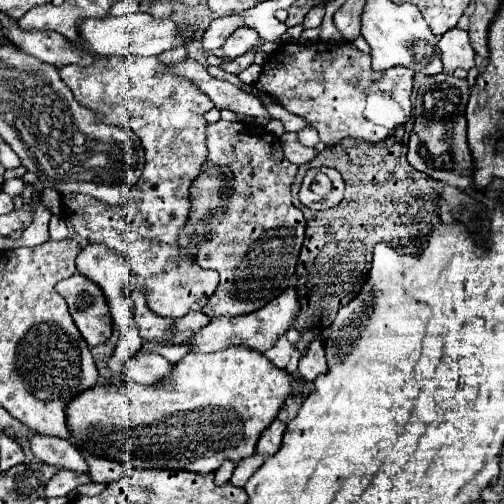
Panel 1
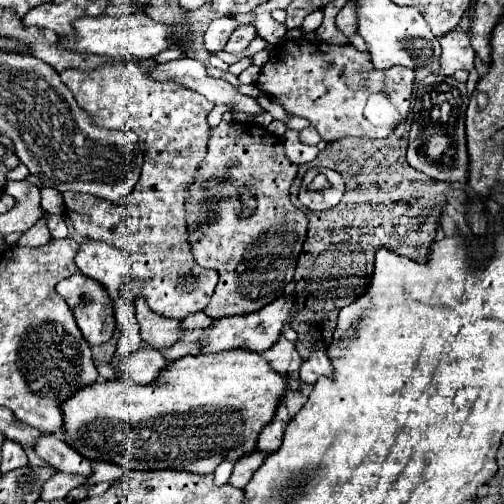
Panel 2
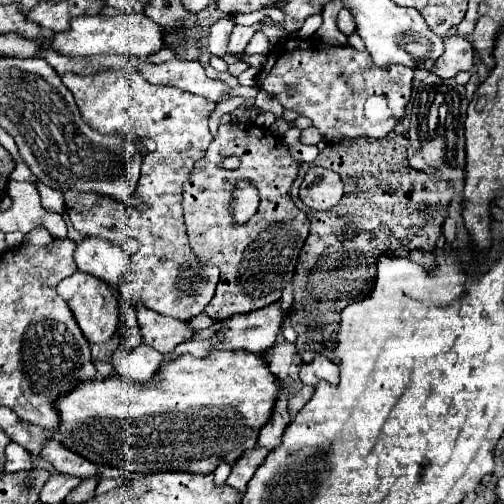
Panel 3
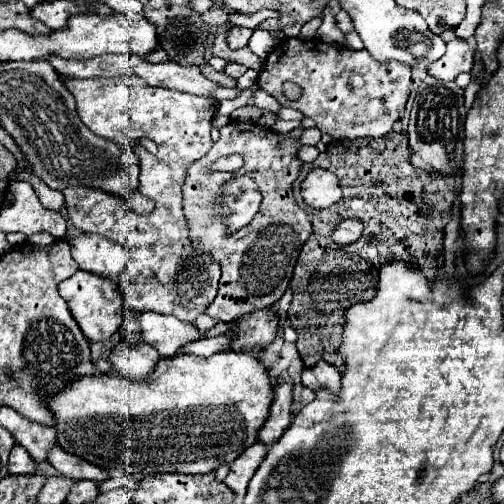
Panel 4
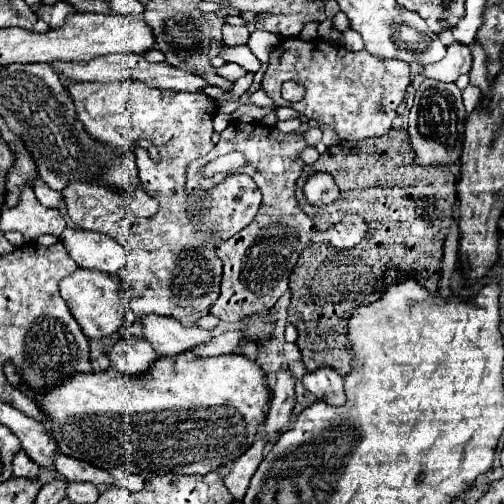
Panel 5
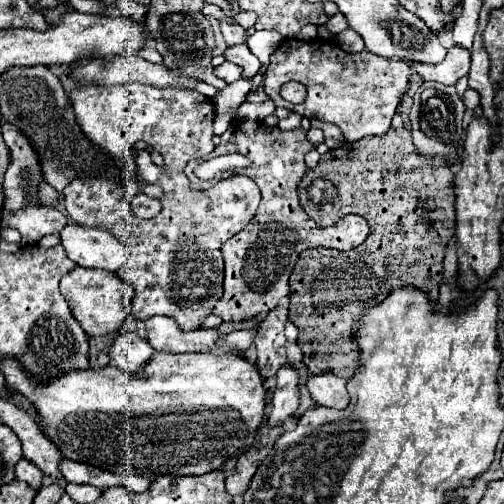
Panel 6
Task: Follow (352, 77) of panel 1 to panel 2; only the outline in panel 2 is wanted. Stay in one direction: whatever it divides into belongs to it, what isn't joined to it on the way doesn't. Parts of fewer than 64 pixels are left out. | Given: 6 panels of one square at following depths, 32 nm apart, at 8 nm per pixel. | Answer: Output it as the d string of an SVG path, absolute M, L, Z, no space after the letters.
M282 40L270 52L268 62L262 66L262 74L256 82L260 92L274 96L286 112L294 116L302 116L310 120L310 124L318 130L320 138L326 144L338 142L344 136L360 136L368 140L386 138L394 132L394 128L404 122L410 114L410 94L412 94L414 70L406 66L392 66L388 70L374 70L368 52L358 52L352 44L332 46L320 40Z

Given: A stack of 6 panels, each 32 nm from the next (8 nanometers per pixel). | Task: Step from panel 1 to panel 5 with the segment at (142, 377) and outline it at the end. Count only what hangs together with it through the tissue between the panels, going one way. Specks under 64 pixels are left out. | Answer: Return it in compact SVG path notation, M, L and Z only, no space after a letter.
M124 336L112 350L110 350L110 362L128 376L142 376L148 372L150 364L156 360L156 350L142 338L136 336Z

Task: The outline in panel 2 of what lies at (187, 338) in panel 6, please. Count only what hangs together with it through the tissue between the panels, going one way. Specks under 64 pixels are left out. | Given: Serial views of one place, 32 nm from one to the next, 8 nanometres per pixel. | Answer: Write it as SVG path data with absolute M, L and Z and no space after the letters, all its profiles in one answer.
M136 296L136 320L140 324L140 336L154 348L168 348L180 338L178 320L162 318L146 306L142 296Z

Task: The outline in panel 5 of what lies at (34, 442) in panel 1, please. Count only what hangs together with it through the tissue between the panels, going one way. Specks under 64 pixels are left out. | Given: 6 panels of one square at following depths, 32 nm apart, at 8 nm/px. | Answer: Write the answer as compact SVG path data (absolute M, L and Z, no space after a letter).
M62 452L54 454L54 468L60 472L60 476L64 476L70 482L92 482L96 486L114 482L114 478L106 470L100 470L100 468L96 468L84 460L76 460L72 456L64 456Z

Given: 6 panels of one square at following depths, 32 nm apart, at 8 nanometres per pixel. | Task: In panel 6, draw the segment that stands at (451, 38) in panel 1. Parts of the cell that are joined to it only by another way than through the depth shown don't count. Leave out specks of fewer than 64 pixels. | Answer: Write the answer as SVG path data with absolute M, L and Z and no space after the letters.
M452 46L446 58L438 64L416 64L418 74L424 80L434 80L442 84L456 84L460 76L468 74L470 68L470 50L462 46Z

